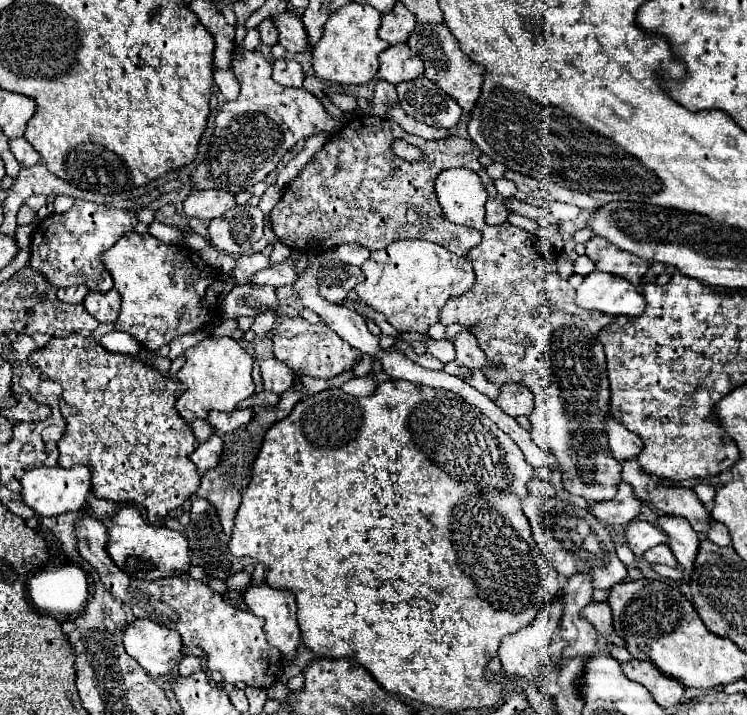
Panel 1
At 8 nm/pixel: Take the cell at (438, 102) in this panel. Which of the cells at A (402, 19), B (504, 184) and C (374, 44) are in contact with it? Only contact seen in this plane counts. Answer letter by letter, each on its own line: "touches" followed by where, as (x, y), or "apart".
A: apart
B: apart
C: apart

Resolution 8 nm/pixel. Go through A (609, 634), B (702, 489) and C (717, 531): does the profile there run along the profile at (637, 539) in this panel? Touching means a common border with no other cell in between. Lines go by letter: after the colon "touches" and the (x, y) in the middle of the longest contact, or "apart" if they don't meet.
A: apart
B: apart
C: apart

